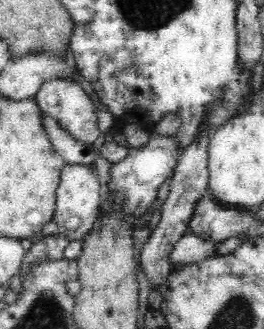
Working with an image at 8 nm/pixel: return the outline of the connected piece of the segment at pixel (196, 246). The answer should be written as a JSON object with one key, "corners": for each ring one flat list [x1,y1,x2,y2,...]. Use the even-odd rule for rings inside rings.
{"corners":[[194,232,184,234,170,251,170,266,174,263,193,264,206,257,216,256,216,242]]}

